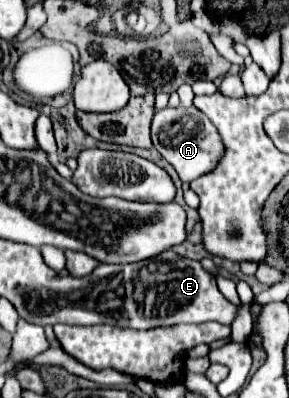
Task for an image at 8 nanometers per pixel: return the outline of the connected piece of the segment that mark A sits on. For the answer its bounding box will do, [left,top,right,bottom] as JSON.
[152,106,224,182]

